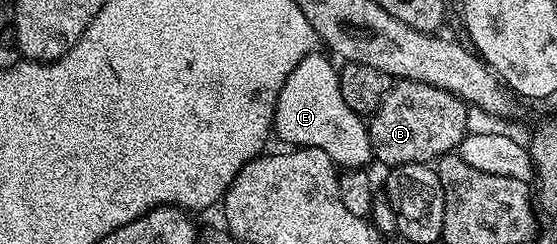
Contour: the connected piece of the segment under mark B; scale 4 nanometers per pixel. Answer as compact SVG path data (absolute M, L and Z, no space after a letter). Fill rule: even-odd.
M396 81L369 122L374 161L384 162L387 168L404 166L410 162L431 164L445 154L458 151L459 143L468 135L466 124L468 111L467 103L445 88L437 88L424 82Z

